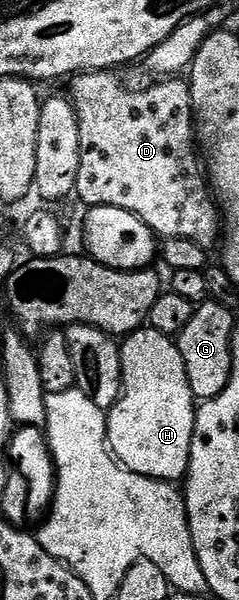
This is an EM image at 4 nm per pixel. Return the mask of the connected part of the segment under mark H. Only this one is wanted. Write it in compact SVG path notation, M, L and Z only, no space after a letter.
M151 326L132 331L121 343L121 395L107 412L105 424L109 430L109 450L113 458L140 475L166 481L184 480L189 471L191 441L197 420L193 390L183 365L183 353L170 336L159 333Z

